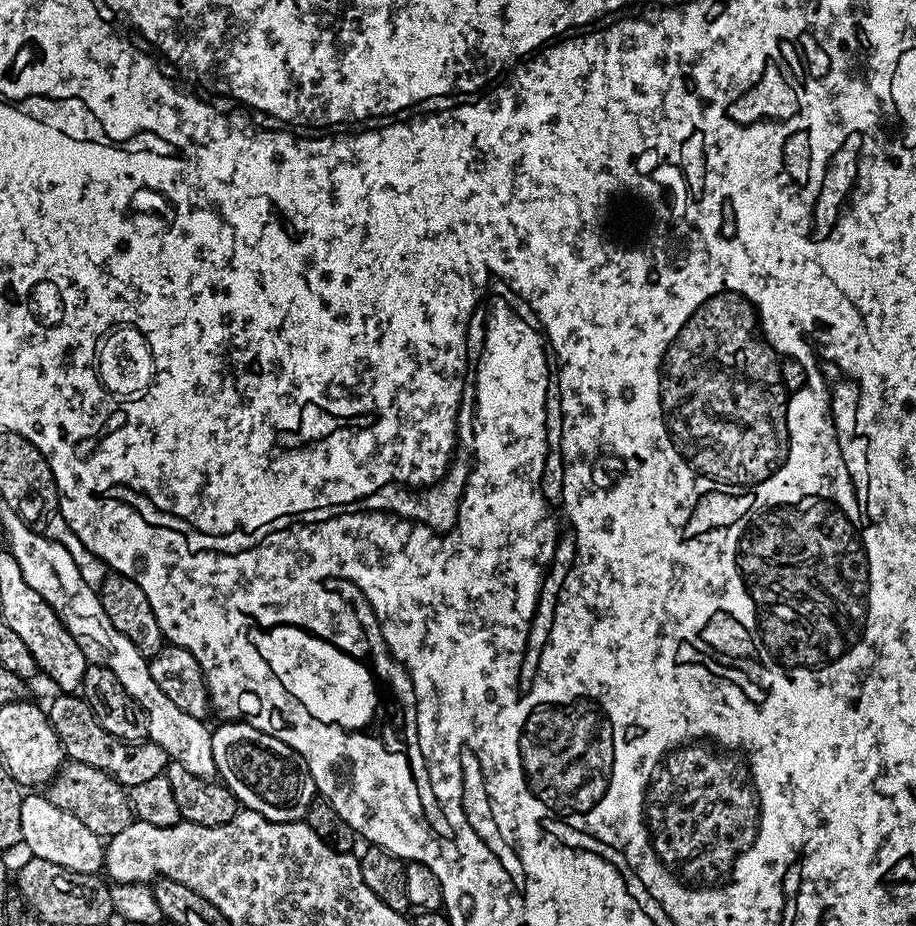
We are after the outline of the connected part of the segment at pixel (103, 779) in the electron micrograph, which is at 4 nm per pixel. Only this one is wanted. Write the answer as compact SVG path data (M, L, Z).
M68 762L63 765L46 785L46 795L58 810L66 810L87 826L93 834L101 838L110 838L114 834L126 830L134 819L132 807L128 801L129 789L121 785L103 768L95 768L89 764Z

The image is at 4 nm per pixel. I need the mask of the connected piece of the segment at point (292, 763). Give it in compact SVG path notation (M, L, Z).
M242 720L220 722L217 725L217 728L211 729L214 762L219 779L236 795L236 801L247 811L262 814L262 818L266 818L270 822L294 824L303 821L308 807L318 793L314 778L299 754L290 746L286 746L286 742L282 742L254 726L245 724Z

